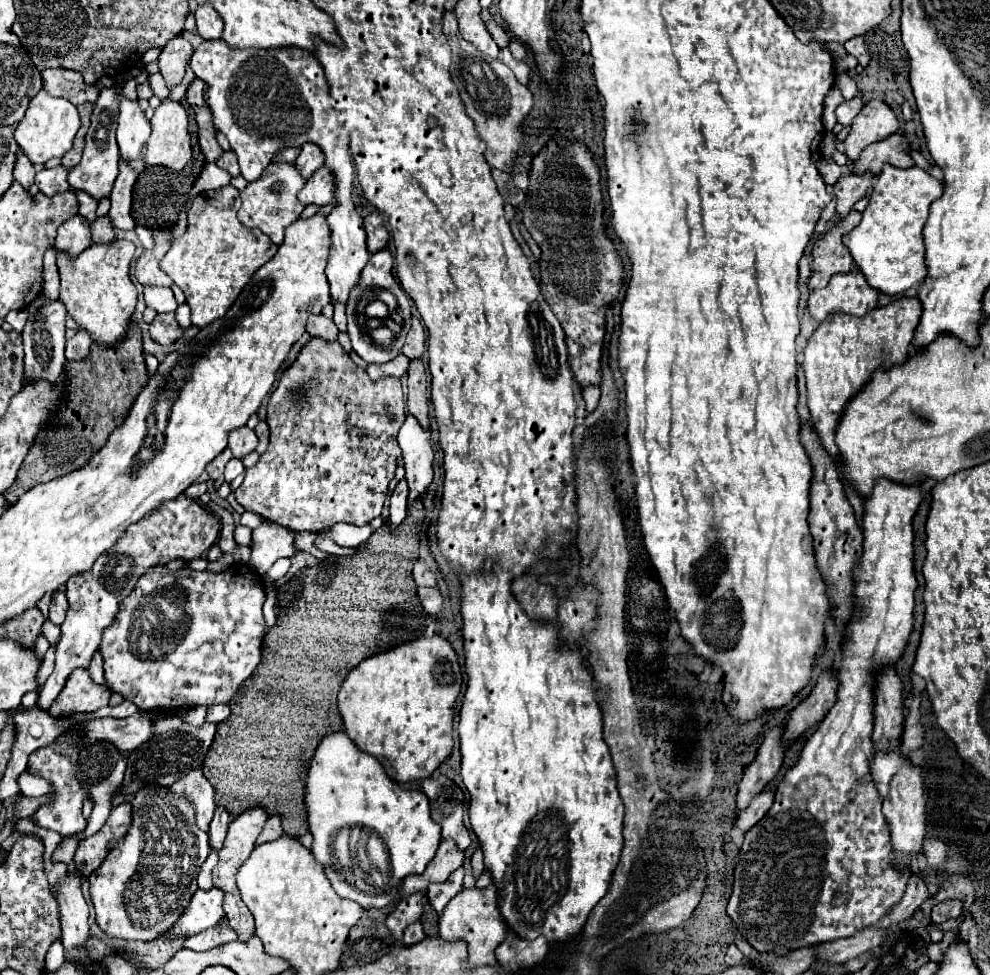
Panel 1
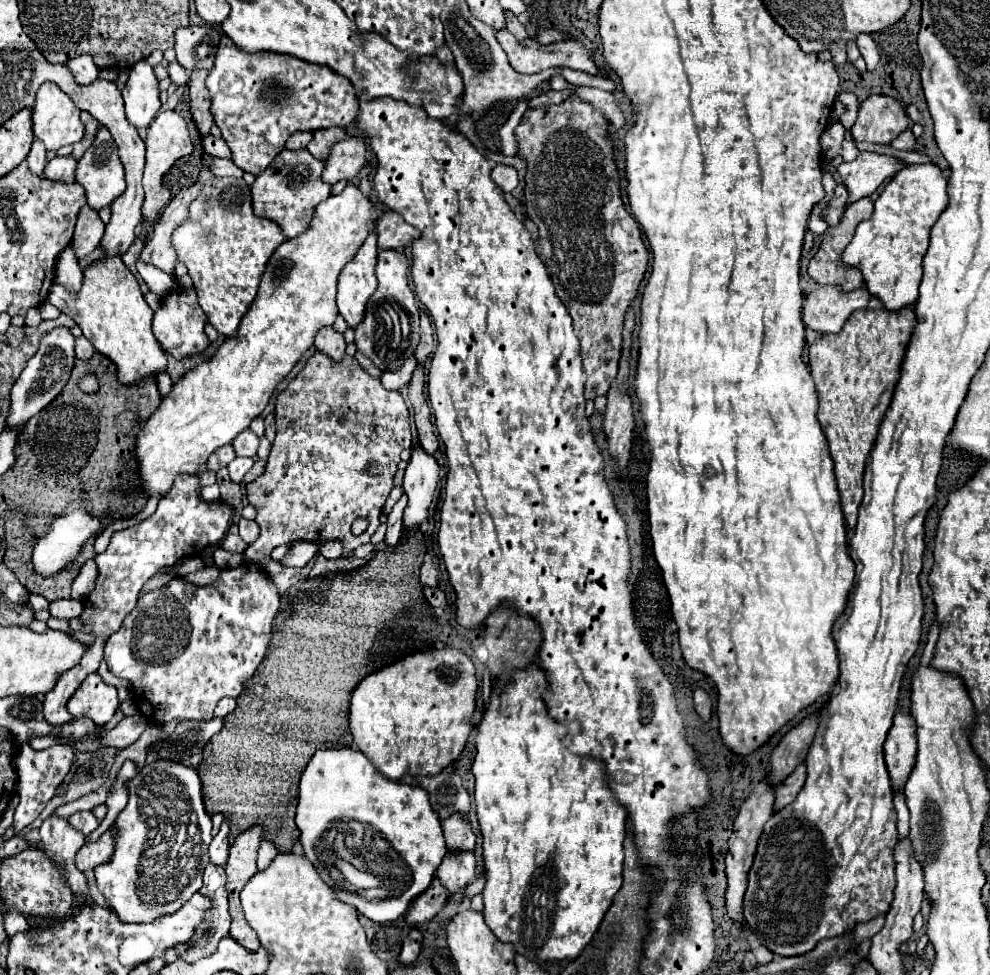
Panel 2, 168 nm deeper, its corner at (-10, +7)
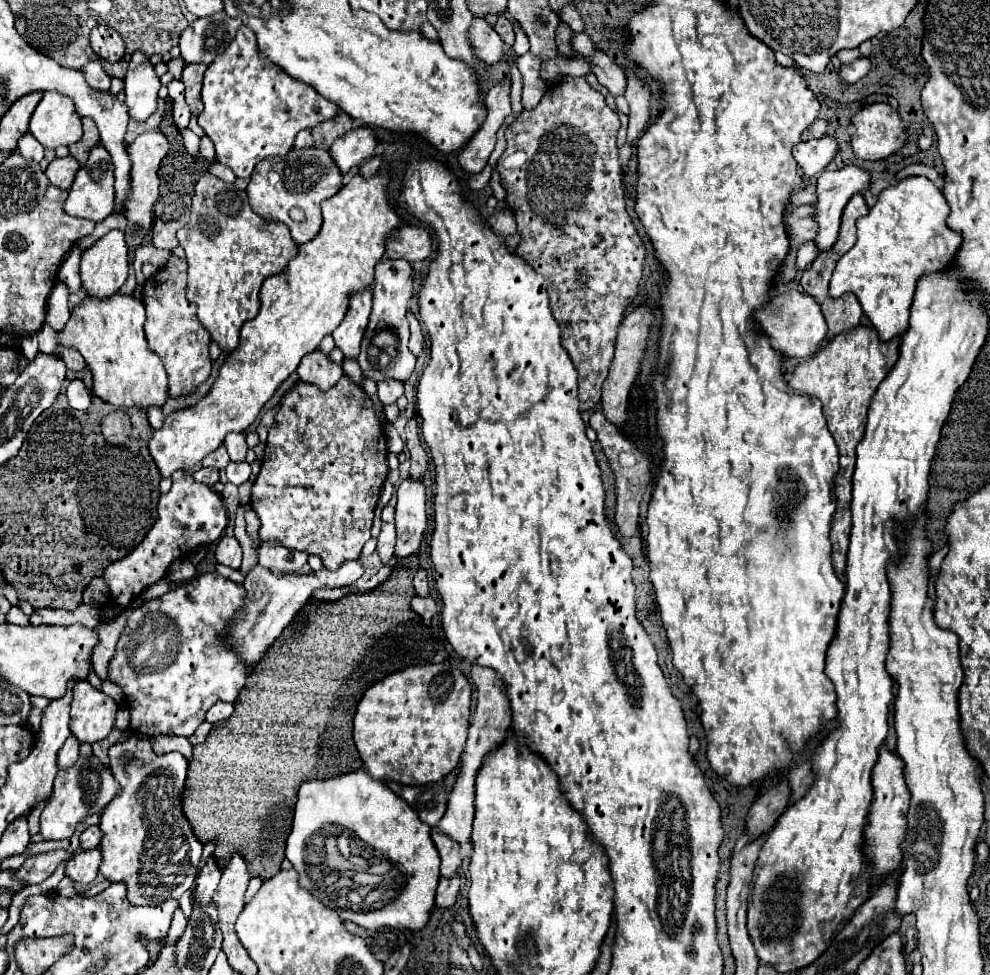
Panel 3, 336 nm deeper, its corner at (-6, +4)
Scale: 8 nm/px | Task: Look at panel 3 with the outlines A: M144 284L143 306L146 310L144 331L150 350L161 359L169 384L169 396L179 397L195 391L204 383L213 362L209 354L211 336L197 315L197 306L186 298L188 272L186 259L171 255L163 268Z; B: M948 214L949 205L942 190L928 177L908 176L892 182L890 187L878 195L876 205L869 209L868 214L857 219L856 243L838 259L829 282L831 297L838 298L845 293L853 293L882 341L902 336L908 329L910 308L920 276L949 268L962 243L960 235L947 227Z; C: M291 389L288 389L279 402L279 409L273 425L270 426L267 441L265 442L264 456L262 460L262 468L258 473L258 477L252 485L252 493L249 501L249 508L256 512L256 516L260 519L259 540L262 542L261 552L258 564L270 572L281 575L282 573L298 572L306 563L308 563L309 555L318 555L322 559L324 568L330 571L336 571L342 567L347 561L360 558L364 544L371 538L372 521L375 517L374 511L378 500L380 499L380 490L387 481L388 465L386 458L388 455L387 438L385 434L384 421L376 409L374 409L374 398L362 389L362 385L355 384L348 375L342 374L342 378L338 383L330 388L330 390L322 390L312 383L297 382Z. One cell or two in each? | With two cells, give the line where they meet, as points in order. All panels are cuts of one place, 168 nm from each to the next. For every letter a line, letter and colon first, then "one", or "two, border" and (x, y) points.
A: one
B: one
C: two, border (262, 542), (277, 541), (286, 547), (301, 550), (308, 555)

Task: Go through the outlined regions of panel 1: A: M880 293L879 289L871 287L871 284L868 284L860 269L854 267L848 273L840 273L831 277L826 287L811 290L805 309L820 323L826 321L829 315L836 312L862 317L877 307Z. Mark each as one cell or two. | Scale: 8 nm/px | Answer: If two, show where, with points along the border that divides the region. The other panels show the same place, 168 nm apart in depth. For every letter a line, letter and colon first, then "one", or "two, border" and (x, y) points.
A: one

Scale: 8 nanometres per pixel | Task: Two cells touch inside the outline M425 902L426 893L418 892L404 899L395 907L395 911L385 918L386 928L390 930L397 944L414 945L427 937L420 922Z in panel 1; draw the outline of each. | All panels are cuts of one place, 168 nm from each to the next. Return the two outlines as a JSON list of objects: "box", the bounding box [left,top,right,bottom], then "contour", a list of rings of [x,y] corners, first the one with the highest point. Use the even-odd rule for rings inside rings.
[{"box":[385,892,426,944],"contour":[[[418,892],[404,899],[395,907],[395,911],[385,918],[386,928],[390,930],[397,944],[401,944],[404,930],[408,928],[408,925],[420,920],[425,902],[426,893]]]},{"box":[401,920,426,946],"contour":[[[416,920],[415,923],[411,923],[408,925],[408,928],[404,930],[401,944],[406,946],[414,945],[414,943],[419,943],[419,941],[422,941],[422,939],[426,937],[422,922],[420,922],[420,920]]]}]

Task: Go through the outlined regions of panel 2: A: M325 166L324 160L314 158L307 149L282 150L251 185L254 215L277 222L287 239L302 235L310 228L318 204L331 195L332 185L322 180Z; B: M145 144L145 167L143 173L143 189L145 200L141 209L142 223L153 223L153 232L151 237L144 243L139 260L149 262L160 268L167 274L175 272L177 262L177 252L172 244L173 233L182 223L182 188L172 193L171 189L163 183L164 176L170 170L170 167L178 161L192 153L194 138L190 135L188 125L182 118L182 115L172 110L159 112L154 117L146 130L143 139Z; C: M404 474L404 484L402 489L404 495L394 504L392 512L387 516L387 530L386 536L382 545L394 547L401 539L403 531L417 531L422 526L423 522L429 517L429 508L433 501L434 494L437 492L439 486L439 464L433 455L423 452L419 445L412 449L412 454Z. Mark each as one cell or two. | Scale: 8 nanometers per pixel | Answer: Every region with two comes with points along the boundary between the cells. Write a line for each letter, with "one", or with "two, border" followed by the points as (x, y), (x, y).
A: one
B: two, border (173, 194), (162, 209), (154, 223)
C: two, border (404, 494), (406, 504), (402, 509), (401, 515), (402, 527), (404, 529)

